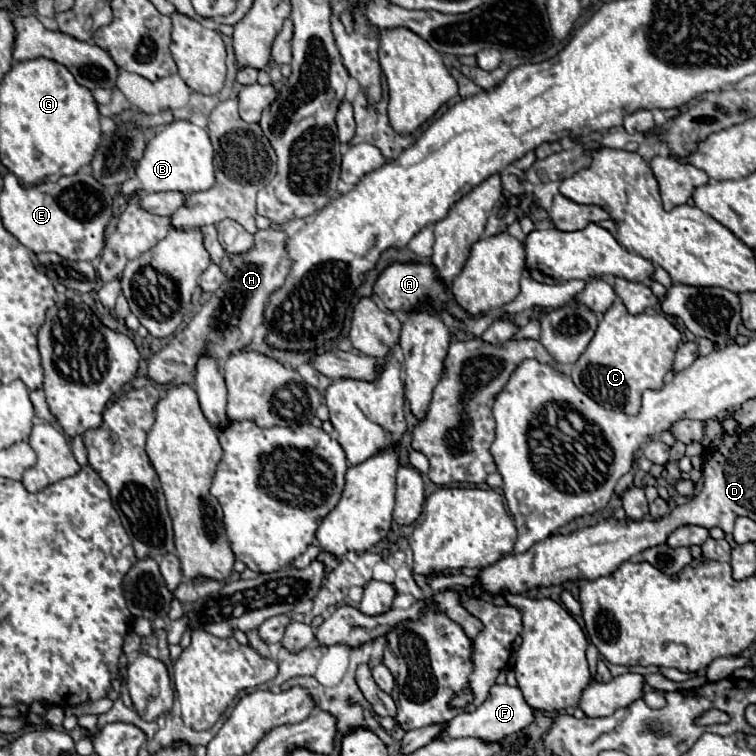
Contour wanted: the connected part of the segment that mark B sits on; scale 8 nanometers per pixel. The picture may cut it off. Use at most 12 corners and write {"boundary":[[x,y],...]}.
{"boundary":[[173,121],[147,143],[133,191],[205,191],[215,183],[205,129]]}

